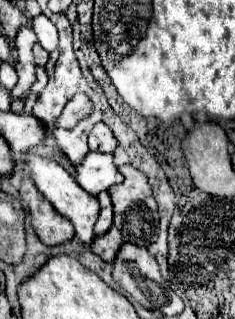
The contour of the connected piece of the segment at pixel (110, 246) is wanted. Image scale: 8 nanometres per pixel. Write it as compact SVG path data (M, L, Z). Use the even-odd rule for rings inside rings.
M112 227L108 233L98 235L98 237L94 239L92 245L90 245L90 249L92 249L96 255L100 255L104 261L112 263L114 257L116 257L116 253L118 253L118 249L122 247L122 243L124 243L122 233L120 233L116 227Z

